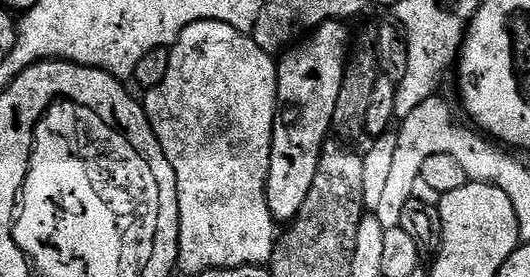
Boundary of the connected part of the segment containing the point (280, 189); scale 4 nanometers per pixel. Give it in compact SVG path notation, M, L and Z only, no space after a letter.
M342 21L320 25L277 60L278 115L274 118L266 200L272 217L282 225L289 224L300 213L300 205L304 205L308 189L312 189L322 149L332 135L340 81L344 81L346 61L352 51L346 27L349 26Z

